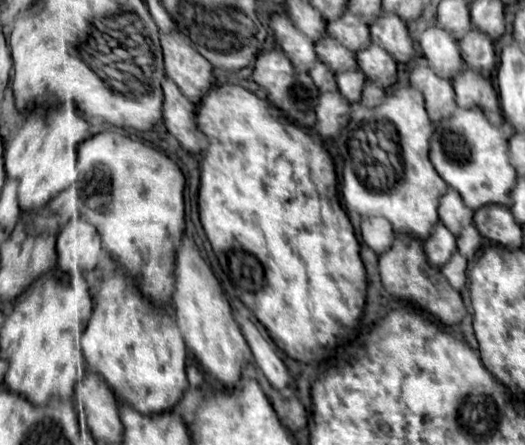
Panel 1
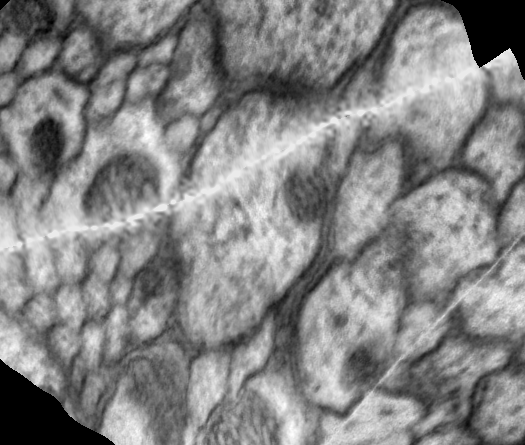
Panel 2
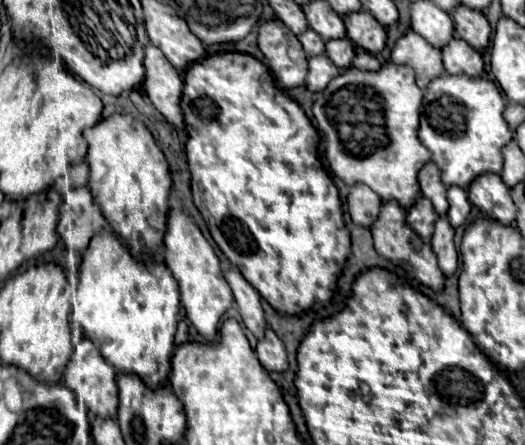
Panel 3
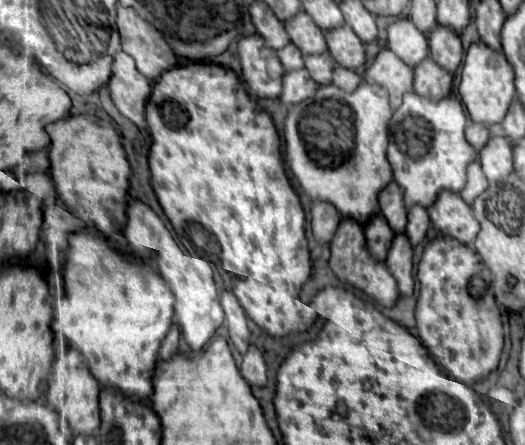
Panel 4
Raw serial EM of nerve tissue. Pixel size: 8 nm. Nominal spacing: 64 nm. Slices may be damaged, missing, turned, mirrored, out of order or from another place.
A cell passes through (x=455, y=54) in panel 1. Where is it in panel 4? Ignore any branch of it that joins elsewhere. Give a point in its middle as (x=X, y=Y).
(x=407, y=40)

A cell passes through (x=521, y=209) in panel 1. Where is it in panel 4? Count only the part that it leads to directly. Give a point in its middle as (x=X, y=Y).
(x=475, y=186)

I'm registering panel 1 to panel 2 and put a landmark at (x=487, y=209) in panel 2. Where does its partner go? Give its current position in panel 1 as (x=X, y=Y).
(x=125, y=386)

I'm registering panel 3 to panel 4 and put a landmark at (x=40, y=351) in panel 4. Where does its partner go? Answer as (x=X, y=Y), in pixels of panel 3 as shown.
(x=55, y=332)

